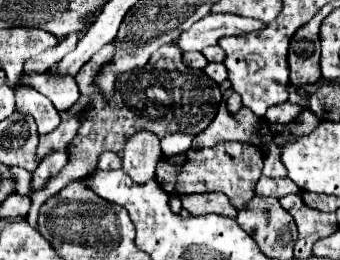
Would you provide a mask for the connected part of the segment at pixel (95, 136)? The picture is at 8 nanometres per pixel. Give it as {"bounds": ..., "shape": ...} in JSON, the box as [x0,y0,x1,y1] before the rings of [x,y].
{"bounds":[26,45,222,229],"shape":[[[170,45],[170,53],[152,55],[144,69],[134,69],[132,73],[120,75],[116,81],[116,93],[108,103],[102,103],[94,97],[94,109],[90,113],[90,121],[80,127],[80,133],[68,145],[68,165],[60,177],[52,177],[48,185],[36,197],[32,197],[32,206],[26,216],[27,223],[38,229],[38,216],[42,203],[58,193],[66,183],[66,169],[72,177],[86,177],[96,171],[96,161],[104,151],[120,153],[126,141],[138,131],[150,131],[156,137],[166,137],[172,133],[190,133],[196,135],[206,129],[216,117],[218,105],[222,101],[222,93],[218,83],[214,83],[200,69],[188,69],[182,63],[182,51]]]}

